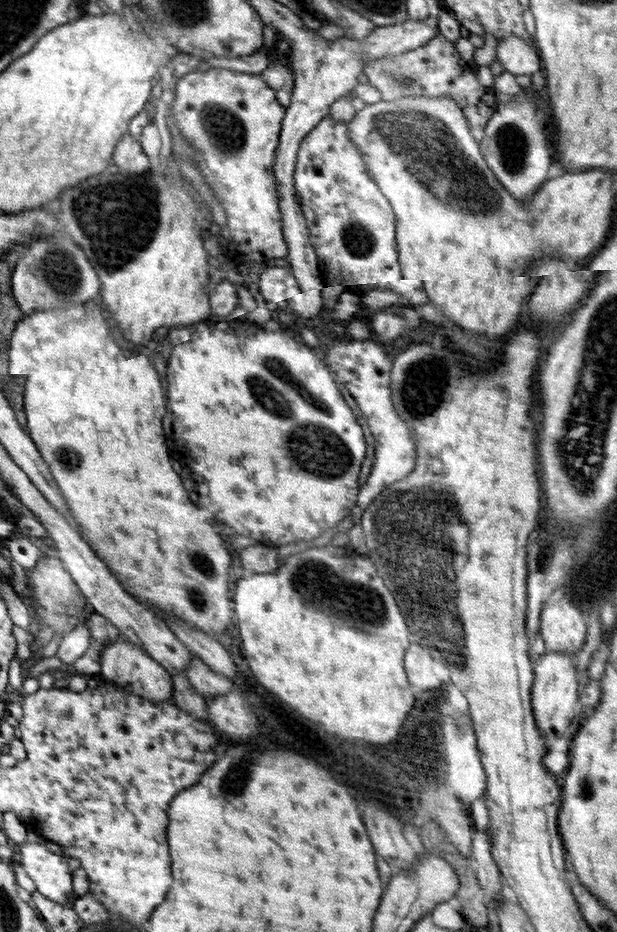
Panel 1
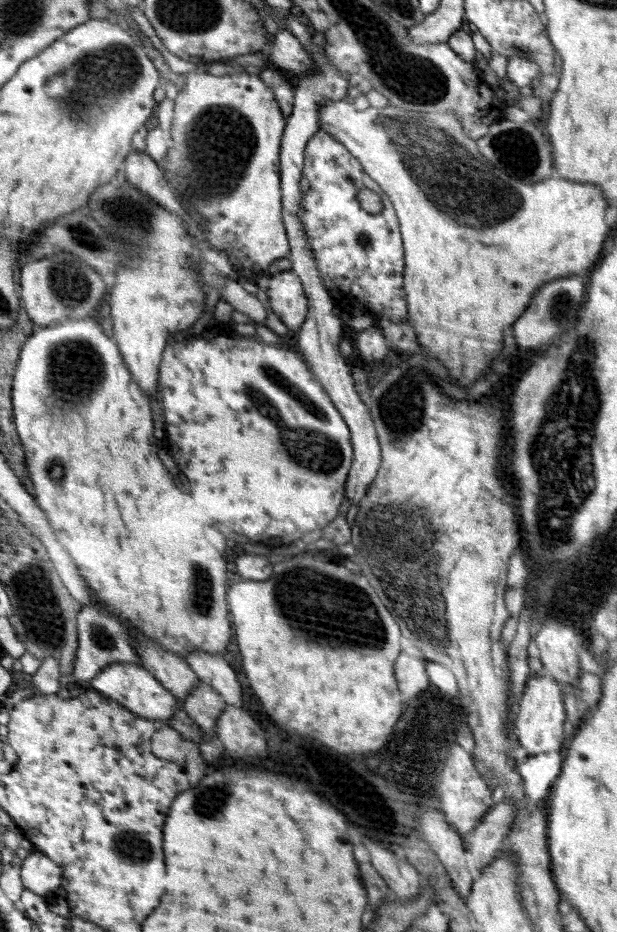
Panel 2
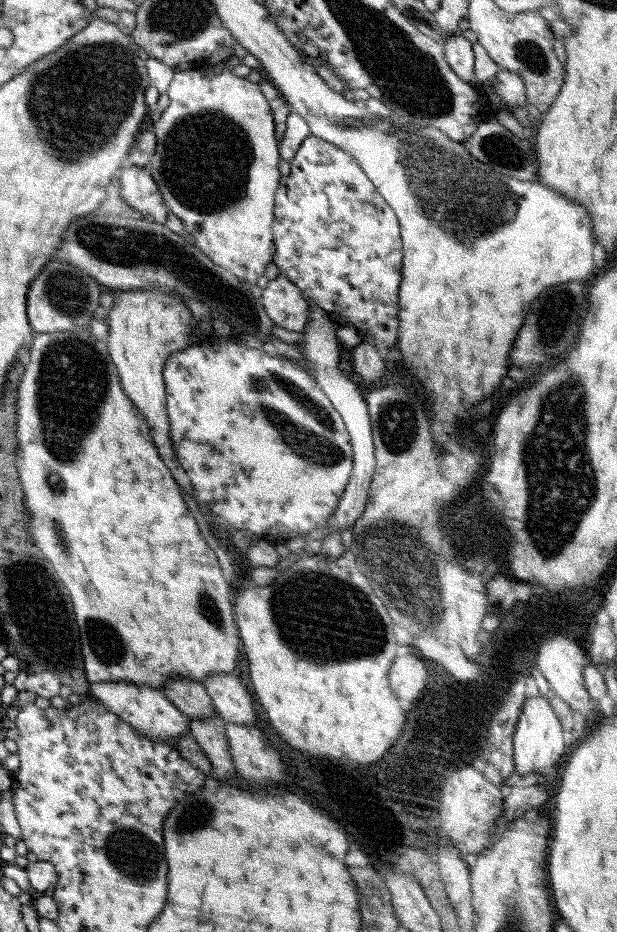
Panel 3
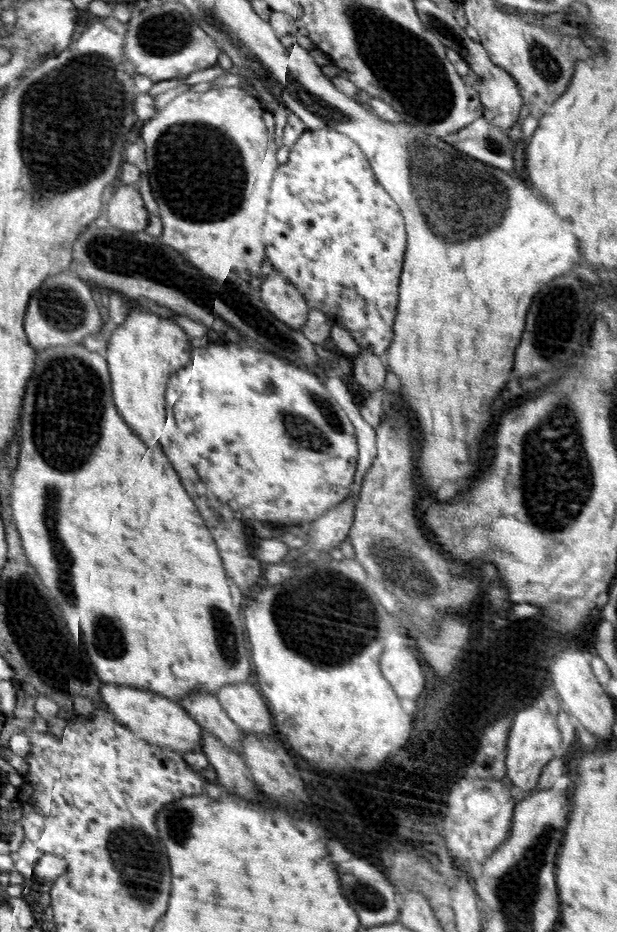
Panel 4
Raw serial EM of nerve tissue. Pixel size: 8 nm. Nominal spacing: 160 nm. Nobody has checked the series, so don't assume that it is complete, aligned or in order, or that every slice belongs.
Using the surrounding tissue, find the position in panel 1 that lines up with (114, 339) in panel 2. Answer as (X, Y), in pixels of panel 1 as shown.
(104, 340)

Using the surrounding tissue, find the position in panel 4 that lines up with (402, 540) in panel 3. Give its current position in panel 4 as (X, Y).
(405, 532)

